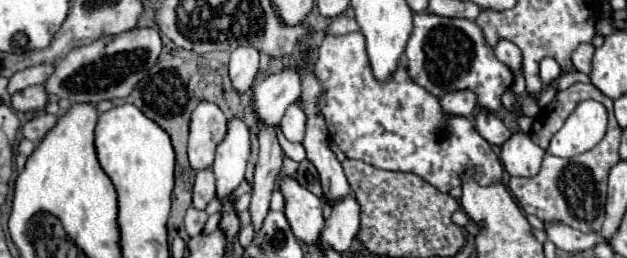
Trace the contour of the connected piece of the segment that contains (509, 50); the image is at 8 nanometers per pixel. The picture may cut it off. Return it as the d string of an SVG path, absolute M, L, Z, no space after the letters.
M499 41L495 47L495 55L501 63L505 63L513 75L523 73L523 59L521 59L521 51L519 47L515 47L515 43L511 41Z

